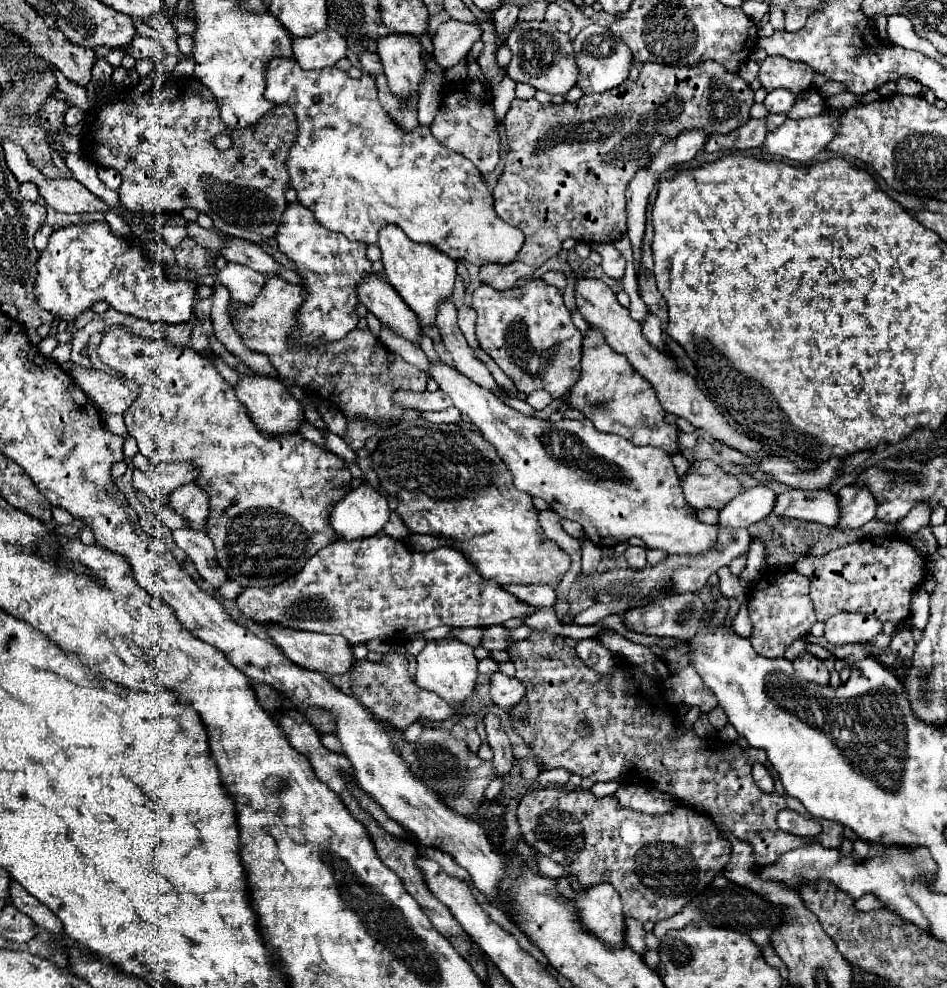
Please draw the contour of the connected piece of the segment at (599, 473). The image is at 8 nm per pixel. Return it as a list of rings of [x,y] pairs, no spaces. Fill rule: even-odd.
[[[442,359],[428,361],[428,377],[438,383],[438,387],[450,395],[452,403],[470,417],[470,421],[482,431],[486,441],[490,441],[506,467],[512,471],[516,489],[540,497],[550,503],[550,507],[560,513],[560,517],[578,521],[586,537],[598,547],[612,547],[624,543],[632,537],[642,539],[650,549],[662,549],[668,555],[702,555],[716,547],[718,525],[706,525],[698,519],[698,511],[686,503],[678,475],[666,451],[658,447],[638,447],[624,437],[598,431],[590,419],[572,421],[548,421],[538,417],[528,417],[498,401],[494,393],[482,389],[458,369],[450,367]]]

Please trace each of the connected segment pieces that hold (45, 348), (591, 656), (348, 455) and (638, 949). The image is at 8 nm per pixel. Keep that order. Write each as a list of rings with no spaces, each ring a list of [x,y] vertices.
[[[54,317],[54,321],[51,324],[51,329],[48,336],[37,345],[38,351],[40,351],[40,353],[46,357],[50,357],[52,351],[58,344],[55,339],[55,335],[57,333],[57,325],[59,322],[60,319],[56,319],[56,317]]]
[[[590,637],[576,641],[576,653],[578,653],[578,657],[582,657],[582,661],[588,667],[592,667],[594,671],[598,671],[602,675],[610,673],[610,669],[616,663],[616,657],[606,647],[602,647],[596,639],[590,639]]]
[[[320,431],[320,433],[322,433],[322,437],[324,437],[324,447],[326,447],[328,451],[332,451],[332,453],[344,457],[344,459],[350,461],[350,463],[356,463],[356,461],[358,461],[358,455],[356,455],[336,433],[332,433],[332,431]]]
[[[626,919],[626,943],[632,947],[634,953],[644,957],[644,953],[646,953],[646,931],[644,931],[642,923],[638,923],[634,919]]]

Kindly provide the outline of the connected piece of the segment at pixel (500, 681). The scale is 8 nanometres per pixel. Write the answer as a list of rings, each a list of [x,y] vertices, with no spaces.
[[[502,673],[490,675],[490,697],[498,707],[510,709],[510,705],[516,705],[524,693],[526,689],[516,677],[506,677]]]

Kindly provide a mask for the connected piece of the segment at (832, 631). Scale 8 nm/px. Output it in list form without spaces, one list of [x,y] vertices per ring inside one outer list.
[[[838,613],[826,621],[824,637],[834,645],[870,641],[882,631],[882,623],[874,617],[862,617],[856,613]]]

